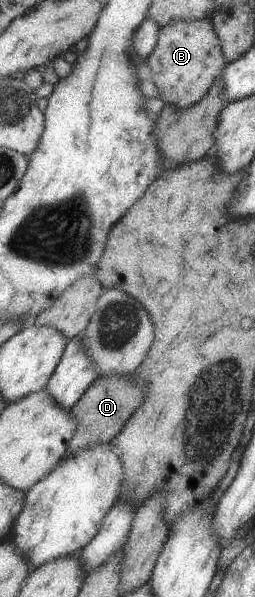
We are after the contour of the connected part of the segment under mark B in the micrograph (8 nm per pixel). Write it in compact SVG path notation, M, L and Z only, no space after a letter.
M212 17L194 22L173 22L160 29L160 38L155 51L145 60L151 69L149 80L157 87L158 98L165 104L175 104L178 108L185 109L201 101L218 77L223 75L227 66L223 44Z

